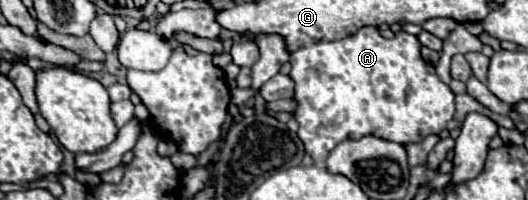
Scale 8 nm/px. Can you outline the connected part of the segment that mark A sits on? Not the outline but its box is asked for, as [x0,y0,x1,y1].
[290,25,454,165]

